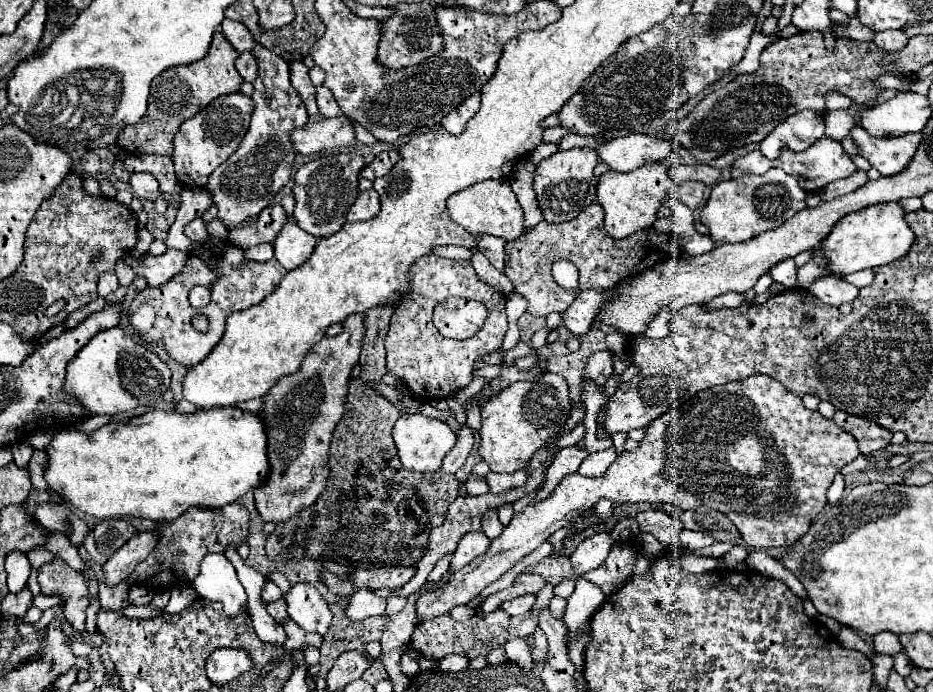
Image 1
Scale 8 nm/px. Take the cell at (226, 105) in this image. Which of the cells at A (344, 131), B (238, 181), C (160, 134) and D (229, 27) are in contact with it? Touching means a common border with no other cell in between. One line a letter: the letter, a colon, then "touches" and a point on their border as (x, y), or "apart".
A: apart
B: touches (239, 144)
C: touches (197, 113)
D: apart

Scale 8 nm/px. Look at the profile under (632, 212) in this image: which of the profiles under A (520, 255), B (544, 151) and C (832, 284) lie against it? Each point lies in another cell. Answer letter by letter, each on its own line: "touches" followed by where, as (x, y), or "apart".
A: touches (608, 233)
B: apart
C: apart

